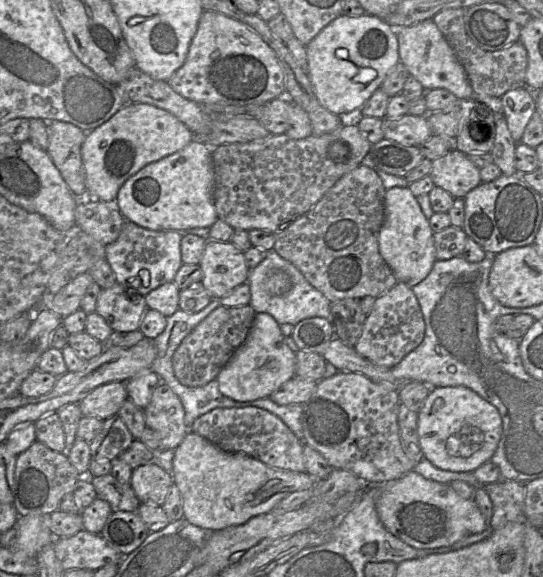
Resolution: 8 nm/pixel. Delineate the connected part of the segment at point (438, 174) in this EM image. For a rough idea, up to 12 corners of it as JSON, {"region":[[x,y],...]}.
{"region":[[456,149],[433,160],[429,176],[454,198],[482,183],[480,169]]}

